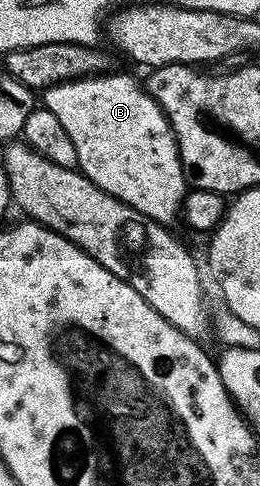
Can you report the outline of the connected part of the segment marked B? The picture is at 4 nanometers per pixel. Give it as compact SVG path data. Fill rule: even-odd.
M116 70L106 76L86 76L80 80L66 80L42 89L42 107L53 112L61 122L77 152L78 171L88 176L105 194L125 202L133 210L155 220L164 226L178 221L183 207L183 197L189 191L187 175L183 172L183 163L179 157L179 147L167 115L161 110L142 83L139 84L122 70Z

